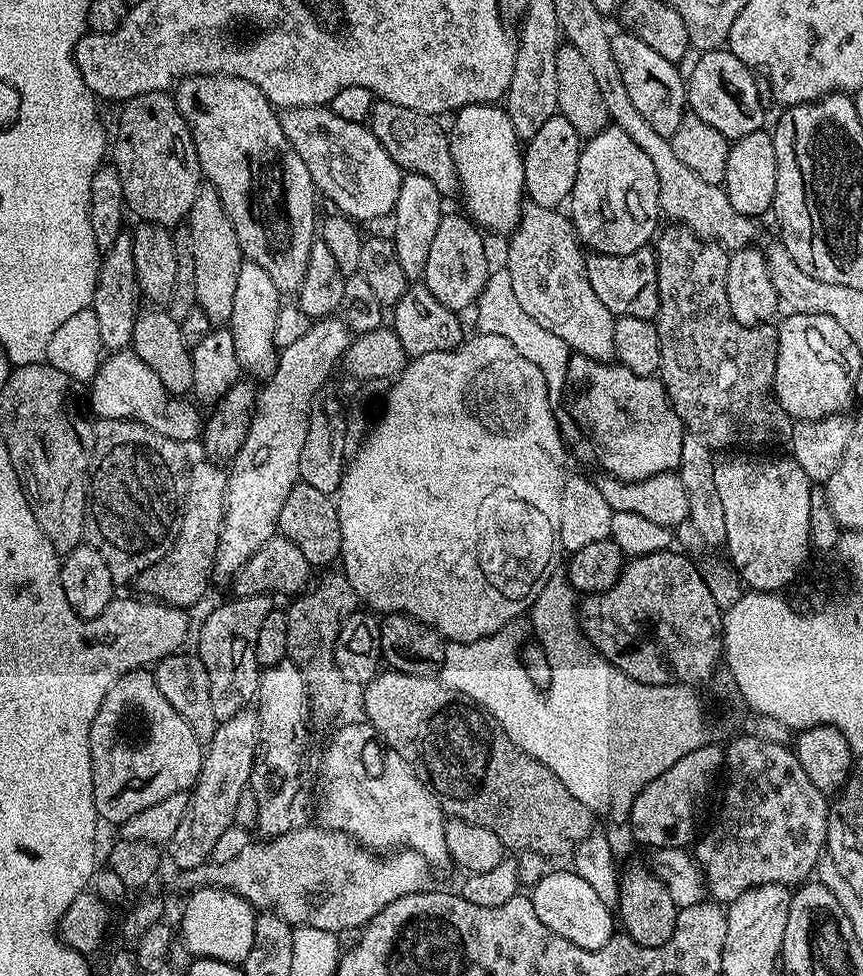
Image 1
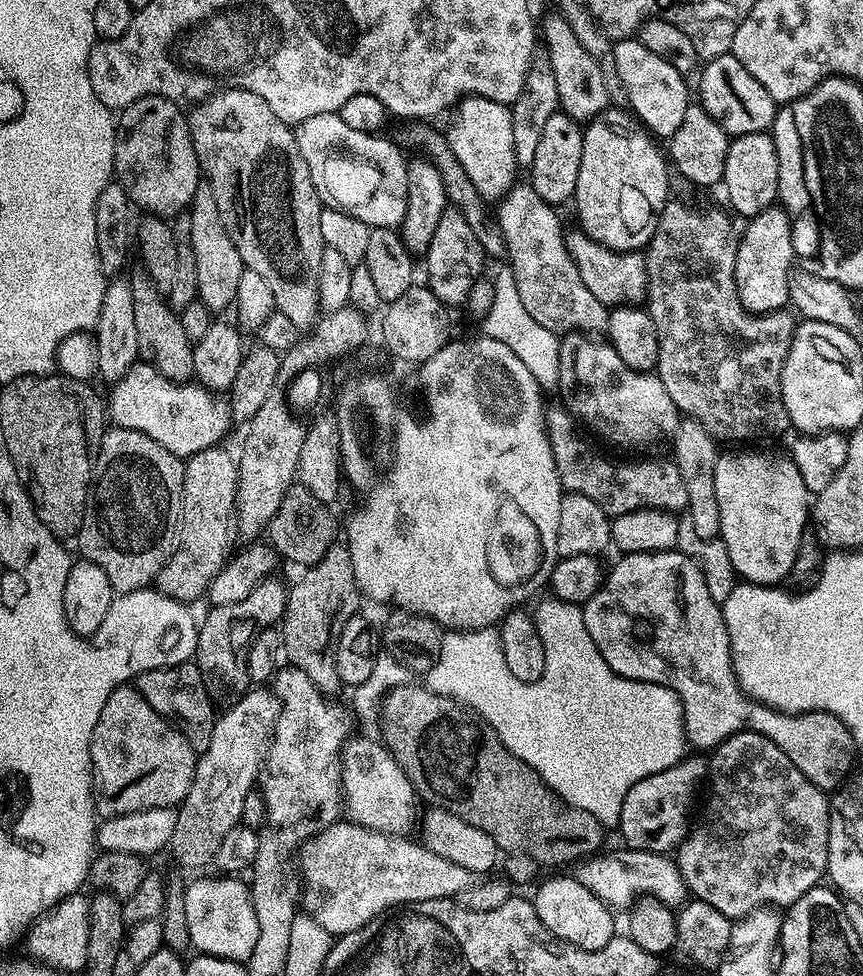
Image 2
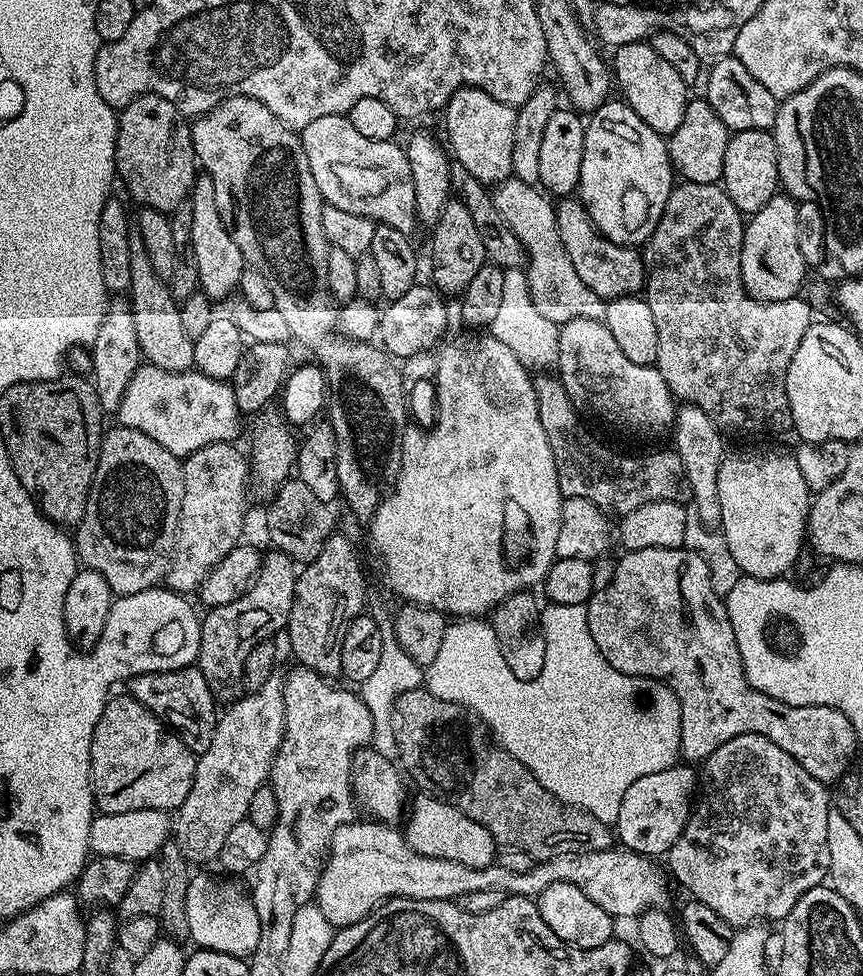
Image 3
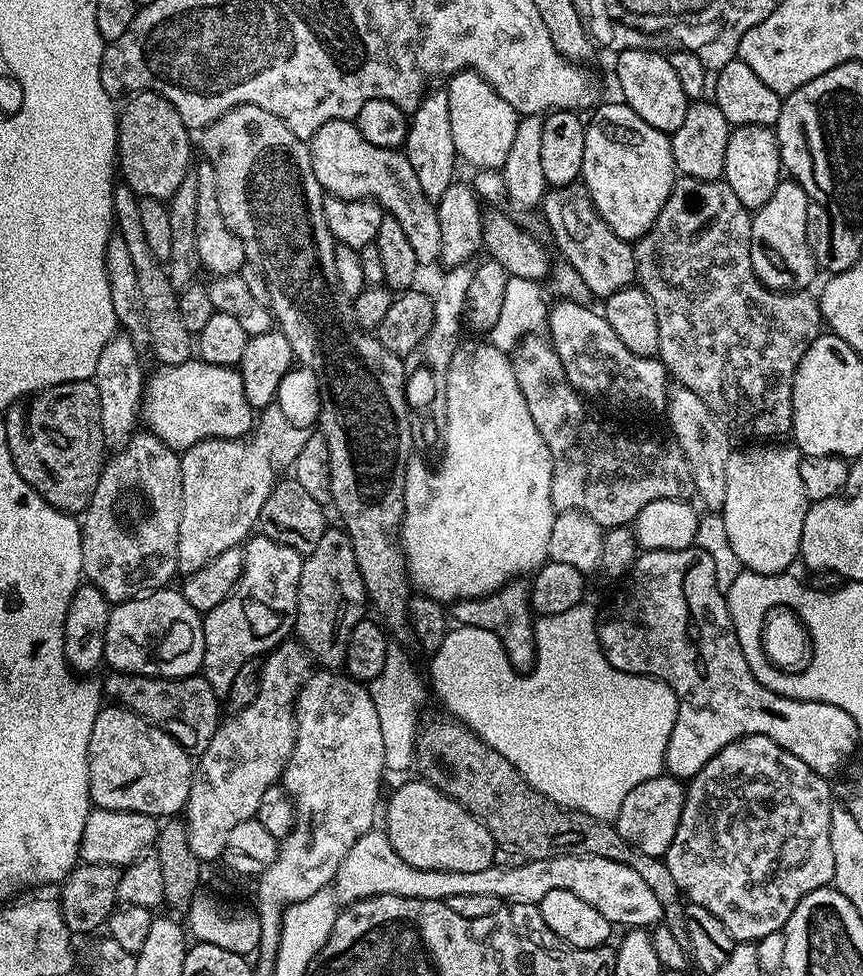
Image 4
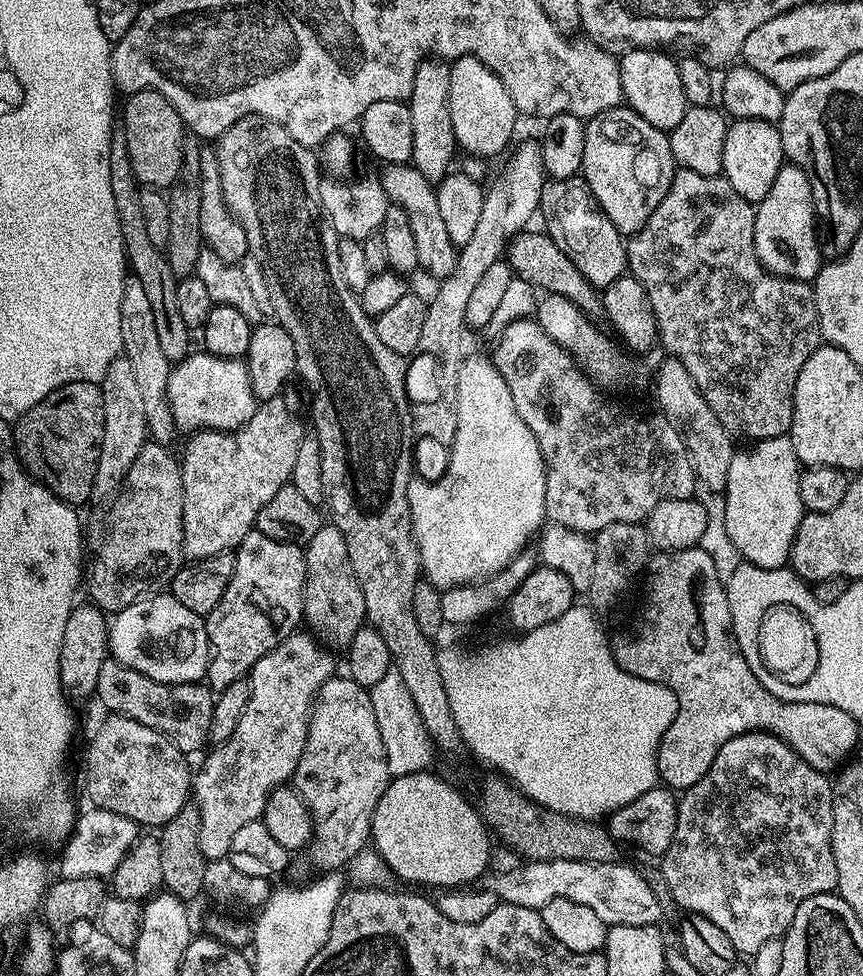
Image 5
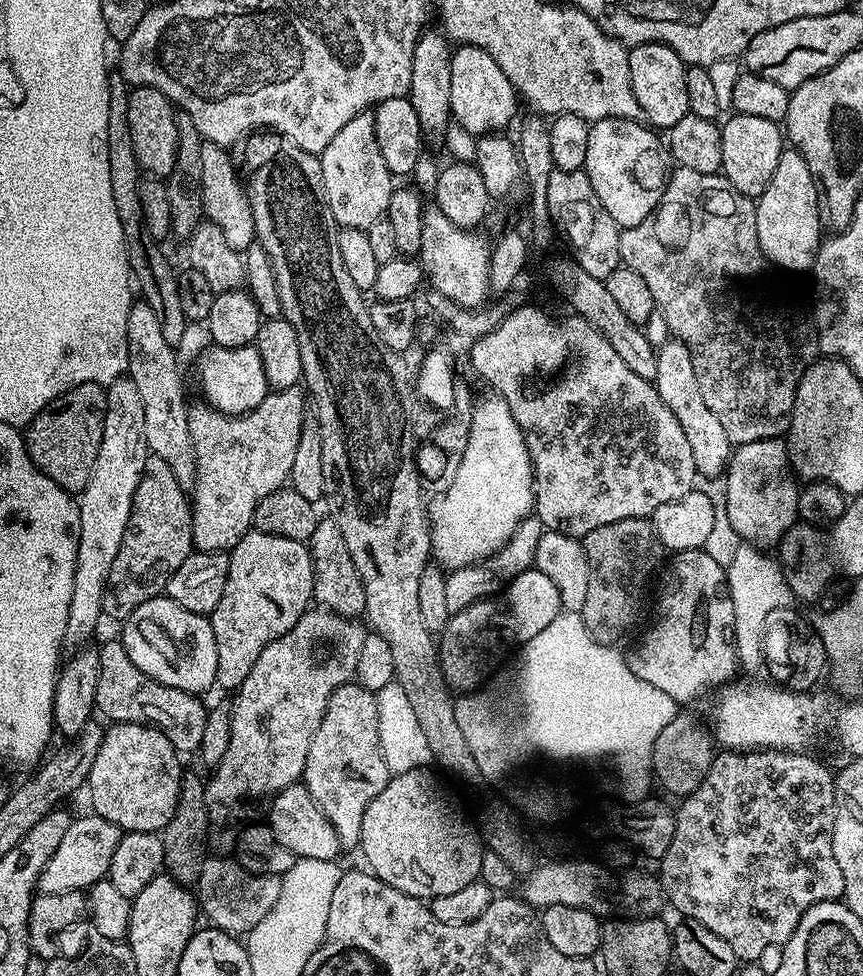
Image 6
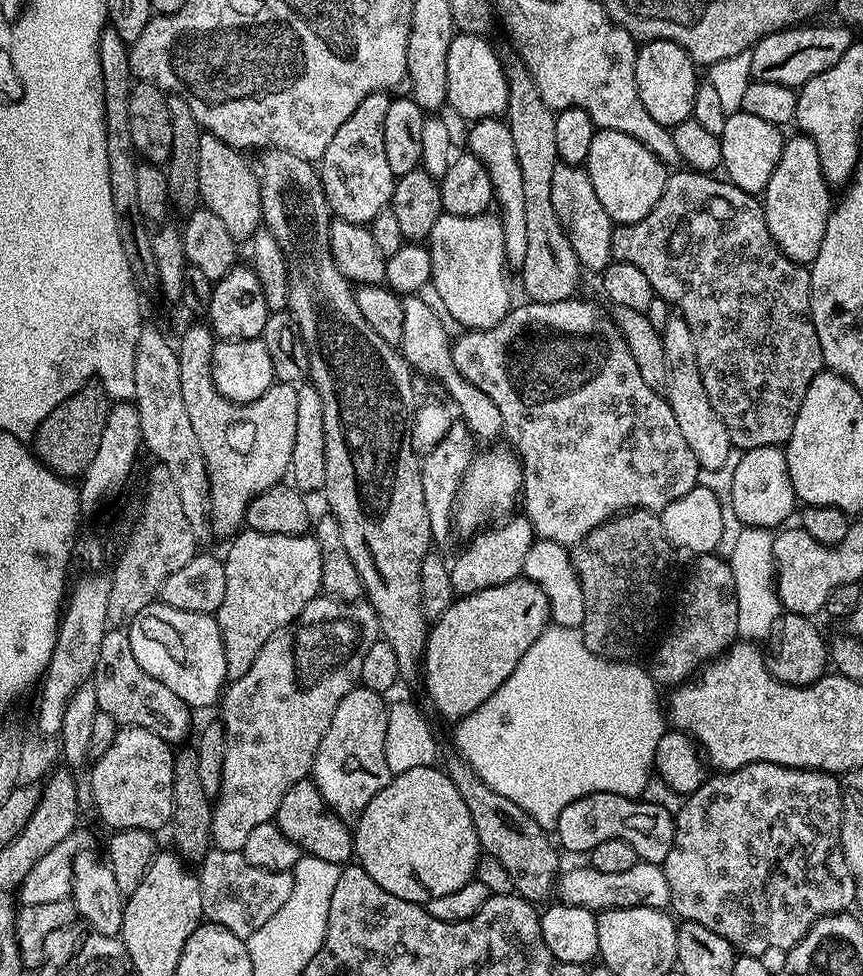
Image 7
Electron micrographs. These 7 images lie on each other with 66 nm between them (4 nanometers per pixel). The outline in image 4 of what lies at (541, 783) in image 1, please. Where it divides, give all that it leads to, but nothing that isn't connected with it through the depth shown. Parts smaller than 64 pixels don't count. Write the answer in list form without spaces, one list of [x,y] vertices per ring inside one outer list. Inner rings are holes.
[[[448,714],[443,715],[432,716],[428,721],[425,719],[419,725],[416,734],[414,764],[417,769],[420,767],[419,775],[423,779],[433,784],[442,794],[454,798],[454,802],[461,804],[470,814],[474,814],[474,818],[478,818],[478,822],[482,822],[482,826],[486,826],[486,830],[490,830],[490,834],[498,848],[514,850],[516,855],[524,860],[538,860],[543,855],[546,858],[554,858],[555,856],[596,856],[609,858],[611,861],[623,861],[632,870],[637,871],[642,880],[654,891],[654,896],[658,898],[661,907],[660,914],[664,916],[664,920],[662,920],[663,927],[670,931],[670,934],[673,935],[678,946],[682,948],[685,954],[691,953],[693,947],[686,927],[685,908],[682,903],[680,888],[674,878],[671,877],[670,868],[666,866],[661,857],[642,854],[636,848],[627,844],[622,836],[618,834],[615,825],[594,819],[584,812],[576,812],[572,808],[563,808],[562,805],[546,798],[541,792],[534,790],[534,786],[530,786],[526,782],[526,778],[522,778],[522,774],[518,774],[518,770],[514,766],[510,766],[510,762],[506,762],[506,758],[502,758],[502,754],[498,754],[498,750],[494,750],[485,740],[475,736],[462,721]],[[540,824],[544,824],[544,836],[552,843],[546,845],[544,849],[540,849]]]

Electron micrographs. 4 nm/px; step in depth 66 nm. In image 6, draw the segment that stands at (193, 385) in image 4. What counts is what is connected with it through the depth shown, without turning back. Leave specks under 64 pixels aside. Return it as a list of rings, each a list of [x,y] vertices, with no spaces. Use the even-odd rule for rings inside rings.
[[[217,344],[196,360],[196,376],[200,379],[203,403],[209,404],[228,416],[241,416],[254,410],[265,400],[270,391],[266,382],[266,370],[262,370],[262,358],[255,346],[246,348],[223,348]]]

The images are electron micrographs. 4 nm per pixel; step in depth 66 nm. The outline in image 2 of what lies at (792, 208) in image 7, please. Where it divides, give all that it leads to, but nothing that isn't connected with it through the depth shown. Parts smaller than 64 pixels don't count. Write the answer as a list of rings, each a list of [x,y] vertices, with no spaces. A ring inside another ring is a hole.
[[[773,206],[751,217],[747,221],[748,229],[739,233],[734,258],[734,282],[738,298],[747,312],[779,312],[788,304],[788,277],[794,266],[794,225],[791,223],[793,221],[783,207]]]

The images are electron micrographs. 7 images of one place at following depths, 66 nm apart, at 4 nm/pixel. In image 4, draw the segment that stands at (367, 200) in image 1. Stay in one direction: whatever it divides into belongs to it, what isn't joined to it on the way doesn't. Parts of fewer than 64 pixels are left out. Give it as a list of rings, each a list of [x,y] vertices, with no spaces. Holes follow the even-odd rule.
[[[350,120],[326,122],[322,130],[312,135],[310,151],[314,178],[318,178],[327,195],[336,196],[339,200],[376,201],[387,215],[402,222],[402,230],[406,238],[410,238],[410,246],[414,249],[414,258],[418,258],[422,266],[440,260],[442,233],[438,227],[436,205],[422,190],[422,182],[418,182],[414,166],[410,166],[403,151],[370,146]]]

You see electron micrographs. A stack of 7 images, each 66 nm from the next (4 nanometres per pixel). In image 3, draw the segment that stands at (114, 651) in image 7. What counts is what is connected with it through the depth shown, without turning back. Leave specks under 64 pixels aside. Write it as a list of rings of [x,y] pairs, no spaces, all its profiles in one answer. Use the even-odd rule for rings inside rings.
[[[198,666],[138,674],[127,681],[126,688],[146,710],[164,721],[191,752],[210,750],[210,738],[214,738],[218,719],[218,701],[210,694],[210,686],[206,686],[206,678]]]

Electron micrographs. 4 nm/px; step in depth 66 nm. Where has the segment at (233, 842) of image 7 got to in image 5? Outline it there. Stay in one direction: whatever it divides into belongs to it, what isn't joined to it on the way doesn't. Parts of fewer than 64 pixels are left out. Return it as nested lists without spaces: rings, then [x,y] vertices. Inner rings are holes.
[[[297,630],[274,646],[270,654],[258,658],[250,673],[250,702],[246,702],[246,710],[242,710],[242,718],[238,718],[238,727],[225,744],[217,744],[211,749],[213,752],[205,758],[204,765],[194,772],[190,792],[201,818],[198,846],[206,861],[225,859],[230,842],[234,842],[234,833],[241,826],[246,826],[246,822],[261,819],[266,810],[266,798],[270,798],[275,788],[287,785],[295,777],[302,750],[306,746],[308,718],[316,703],[316,693],[338,672],[336,660],[331,655],[335,656],[311,631]]]

